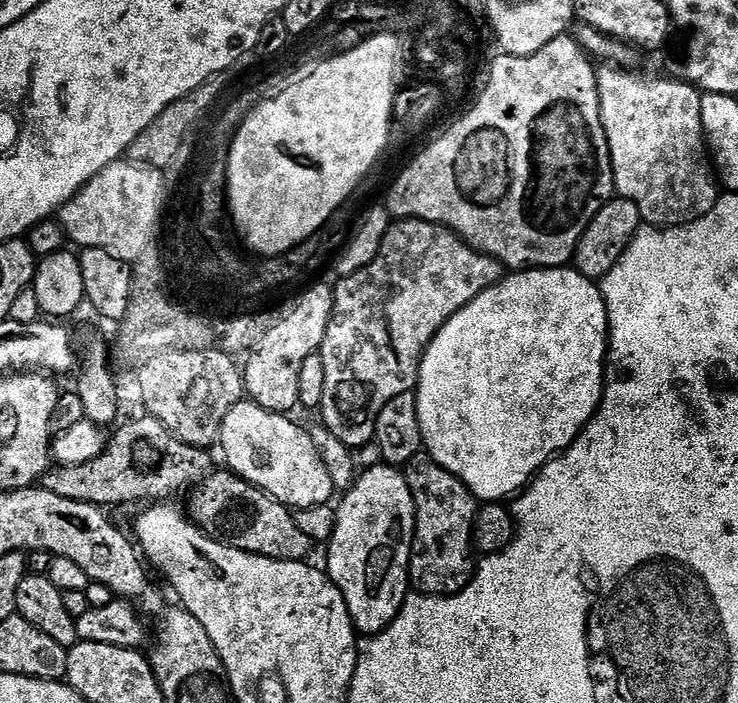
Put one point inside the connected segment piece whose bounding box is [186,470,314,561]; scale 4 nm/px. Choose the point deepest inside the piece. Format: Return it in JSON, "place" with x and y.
{"place":[229,509]}

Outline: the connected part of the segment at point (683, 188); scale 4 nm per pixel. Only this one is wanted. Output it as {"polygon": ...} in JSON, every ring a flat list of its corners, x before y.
{"polygon":[[620,66,601,68,604,69,595,73,598,115,610,146,616,192,638,206,640,219,648,226,675,226,702,218,717,202,718,180,714,175,714,165,706,155,701,89,673,78,651,80,648,76,635,76,628,72,632,70]]}

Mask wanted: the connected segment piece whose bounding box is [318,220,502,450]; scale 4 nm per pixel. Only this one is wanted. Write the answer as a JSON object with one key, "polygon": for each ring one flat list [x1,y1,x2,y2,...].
{"polygon":[[396,220,393,223,393,228,390,227,385,231,384,236,380,240,380,249,378,250,378,254,373,260,367,264,364,268,359,268,354,274,350,274,349,276,339,277,332,288,332,313,330,314,330,318,328,319,328,325,326,326,326,334,322,338,322,342,320,343,320,351,318,355,322,358,322,370,325,371,326,382,322,385,322,402,320,403,320,407,318,409,319,419,322,421,325,428,330,430,330,434,334,434,334,438,338,438,338,442,342,442,348,448,353,450,359,450,365,446,371,445,373,443,374,437,376,435,376,419,378,418,378,414,382,410,382,406,386,406,386,402,390,402,390,398,398,398,398,394,406,394,407,392,413,391,416,386,416,378,420,374,420,357,423,356,426,349,428,349,428,343,435,338,436,332,440,329,441,326,445,324,445,322,451,318,455,312,464,308,470,303,474,298,478,298,478,294,482,294,488,288,493,288,499,280,502,279,502,265,493,258,492,256,485,256,484,253,476,251,476,249,471,248,465,240,460,239,456,233,450,231,449,228,444,228,441,224,431,224,430,222,426,222,425,220]]}

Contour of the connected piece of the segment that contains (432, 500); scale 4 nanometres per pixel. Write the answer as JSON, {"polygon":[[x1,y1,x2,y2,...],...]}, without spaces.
{"polygon":[[427,454,415,456,409,464,403,465,402,471,406,478,406,482,410,486,410,494,416,503,416,533,412,536,412,561,408,564,408,579,411,587,415,589,417,593,425,596,452,596,455,592,461,592,461,590,463,590,463,588,472,580,472,574,474,571,474,560,472,564,472,556,474,557,474,549,472,547,472,519,476,517,478,501,459,478,454,474,447,472,441,464,437,464,436,461]]}

